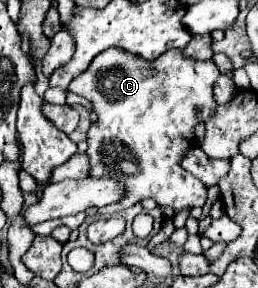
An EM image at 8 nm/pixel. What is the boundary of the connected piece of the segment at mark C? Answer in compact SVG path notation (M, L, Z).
M111 47L99 53L91 61L91 65L71 81L69 91L89 99L97 113L97 121L91 123L87 135L89 177L93 179L109 177L125 187L125 197L113 205L101 207L99 209L101 215L111 215L121 209L127 209L137 201L143 201L145 197L155 199L163 207L171 207L175 213L181 211L183 207L197 207L197 205L203 207L207 199L207 187L181 167L181 159L197 141L195 127L199 123L209 121L215 115L217 101L213 99L213 83L217 75L219 69L213 59L199 61L187 57L183 49L169 49L157 59L149 61L149 59L141 59L135 53Z

